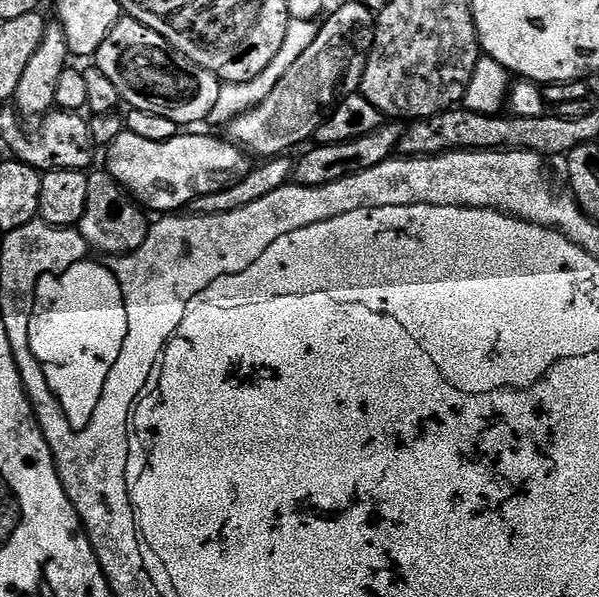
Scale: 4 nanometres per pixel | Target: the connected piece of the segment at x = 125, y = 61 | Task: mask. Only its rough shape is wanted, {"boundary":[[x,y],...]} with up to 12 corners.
{"boundary":[[121,17],[94,56],[131,110],[207,121],[222,86]]}

